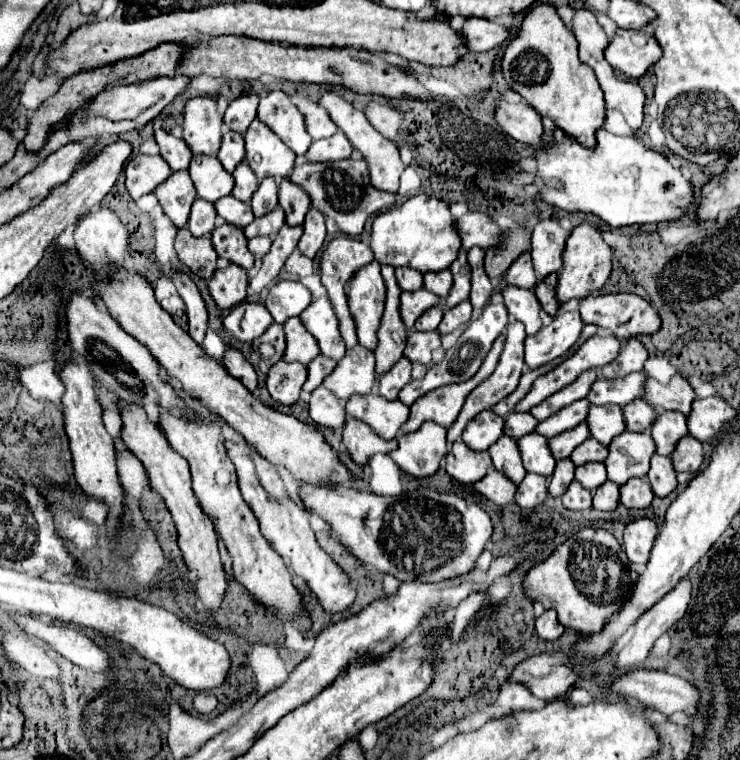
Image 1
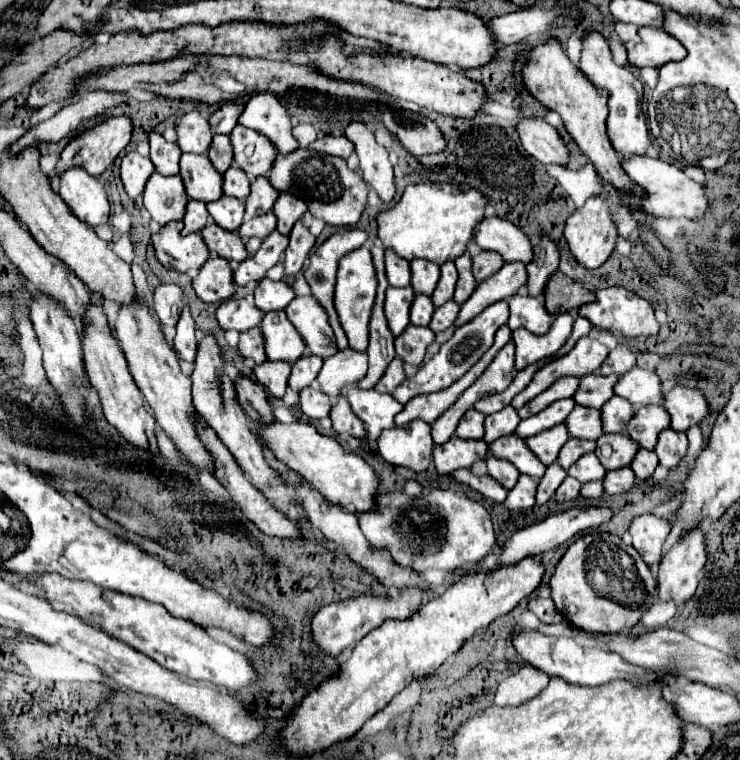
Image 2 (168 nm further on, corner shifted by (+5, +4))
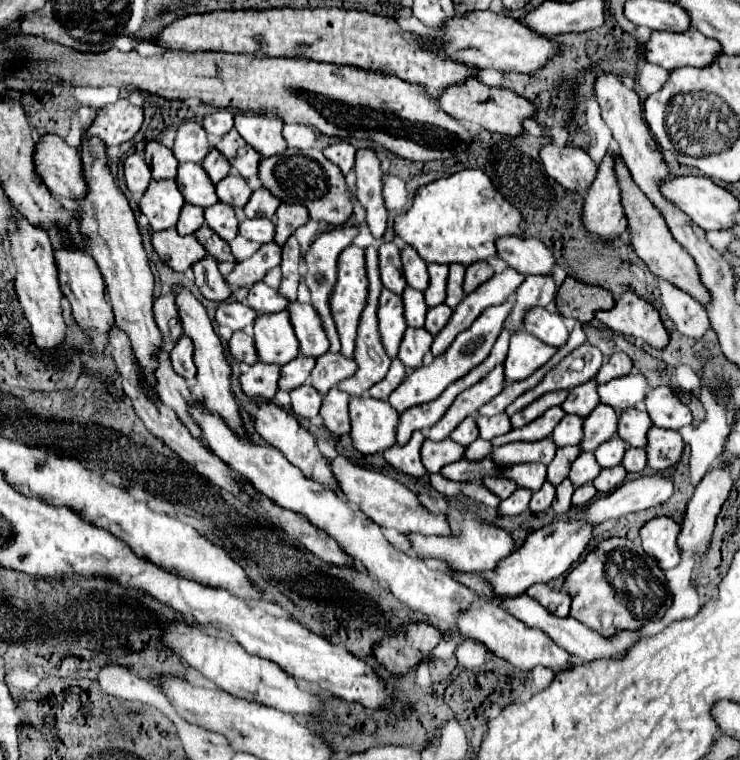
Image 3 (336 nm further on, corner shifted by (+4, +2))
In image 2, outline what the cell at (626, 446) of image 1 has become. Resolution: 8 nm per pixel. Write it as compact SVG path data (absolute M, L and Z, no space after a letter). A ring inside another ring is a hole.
M603 434L597 440L597 458L607 470L629 466L635 458L639 444L635 444L627 434Z

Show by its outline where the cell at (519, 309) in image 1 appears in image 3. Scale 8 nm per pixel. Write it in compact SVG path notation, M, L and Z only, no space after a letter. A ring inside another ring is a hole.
M546 308L528 310L528 314L524 314L522 328L550 346L562 346L568 340L568 330L562 322L562 316L556 312L548 312Z

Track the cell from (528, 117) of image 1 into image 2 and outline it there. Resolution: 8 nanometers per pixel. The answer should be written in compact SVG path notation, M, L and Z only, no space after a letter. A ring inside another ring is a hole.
M523 118L517 126L519 138L523 148L537 158L541 164L557 164L567 166L569 162L569 148L565 146L563 138L557 134L553 126L545 120Z

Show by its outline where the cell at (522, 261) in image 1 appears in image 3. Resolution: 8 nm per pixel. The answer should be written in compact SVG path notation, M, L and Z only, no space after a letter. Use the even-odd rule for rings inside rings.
M506 268L500 274L494 274L488 282L484 282L480 288L476 288L472 294L466 294L464 300L456 306L448 326L444 326L444 330L434 338L432 342L432 354L440 356L450 344L452 340L466 328L470 328L470 324L490 306L502 304L508 300L508 296L512 292L518 290L518 286L524 282L524 276L518 270Z

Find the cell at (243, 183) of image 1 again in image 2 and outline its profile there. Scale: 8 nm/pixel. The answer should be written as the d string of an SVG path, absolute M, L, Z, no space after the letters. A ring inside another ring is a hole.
M231 166L223 174L223 194L233 196L233 198L237 198L241 202L249 196L249 178L247 178L247 174L243 174L241 168Z

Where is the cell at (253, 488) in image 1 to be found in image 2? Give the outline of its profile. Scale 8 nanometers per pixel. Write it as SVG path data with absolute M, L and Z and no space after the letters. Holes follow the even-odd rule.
M205 334L199 342L191 382L193 382L193 406L195 406L195 410L199 414L203 414L207 424L211 424L211 428L215 428L215 432L219 434L223 444L227 444L227 448L231 450L231 454L237 460L237 464L243 468L243 474L247 476L247 480L251 480L251 484L255 484L255 488L263 490L263 494L271 500L271 504L275 504L275 508L279 508L281 512L287 512L289 504L287 504L287 500L283 500L283 484L279 484L277 472L263 458L263 450L261 450L261 444L259 444L257 434L253 430L253 424L237 402L235 384L223 368L221 348L219 348L215 336L211 336L211 334Z

